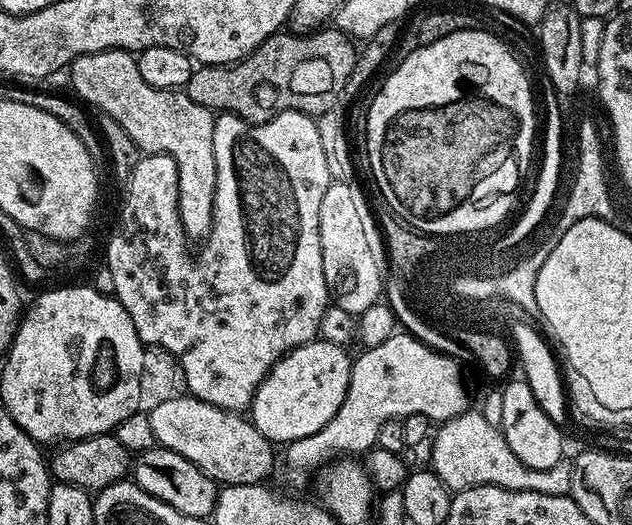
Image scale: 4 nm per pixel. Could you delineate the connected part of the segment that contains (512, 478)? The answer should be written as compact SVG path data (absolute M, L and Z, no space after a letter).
M470 408L464 414L440 423L432 435L432 446L431 469L450 492L472 486L498 486L508 490L539 492L547 496L566 496L571 488L573 467L568 461L556 462L551 468L542 470L527 468L527 464L523 464L523 460L511 452L500 429L492 426L477 408Z

